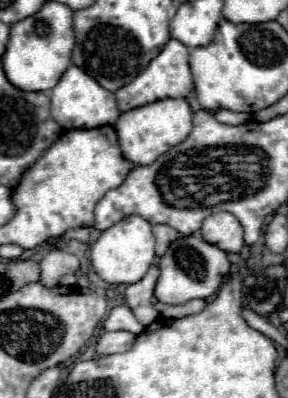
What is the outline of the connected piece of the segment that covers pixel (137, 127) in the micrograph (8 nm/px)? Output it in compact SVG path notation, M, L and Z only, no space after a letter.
M161 99L121 113L115 123L115 131L123 157L133 165L151 165L157 157L161 157L161 153L167 153L169 147L185 141L185 137L191 133L191 117L193 111L185 99Z

